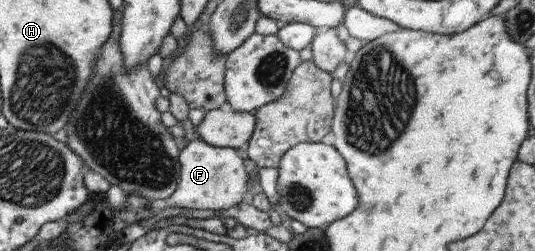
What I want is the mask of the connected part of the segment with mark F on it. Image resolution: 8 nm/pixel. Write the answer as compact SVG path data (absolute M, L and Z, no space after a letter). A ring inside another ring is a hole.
M196 138L182 142L178 152L179 181L175 191L167 197L165 203L169 209L229 209L237 205L247 191L247 171L243 160L234 149L218 148L207 145L206 141Z

